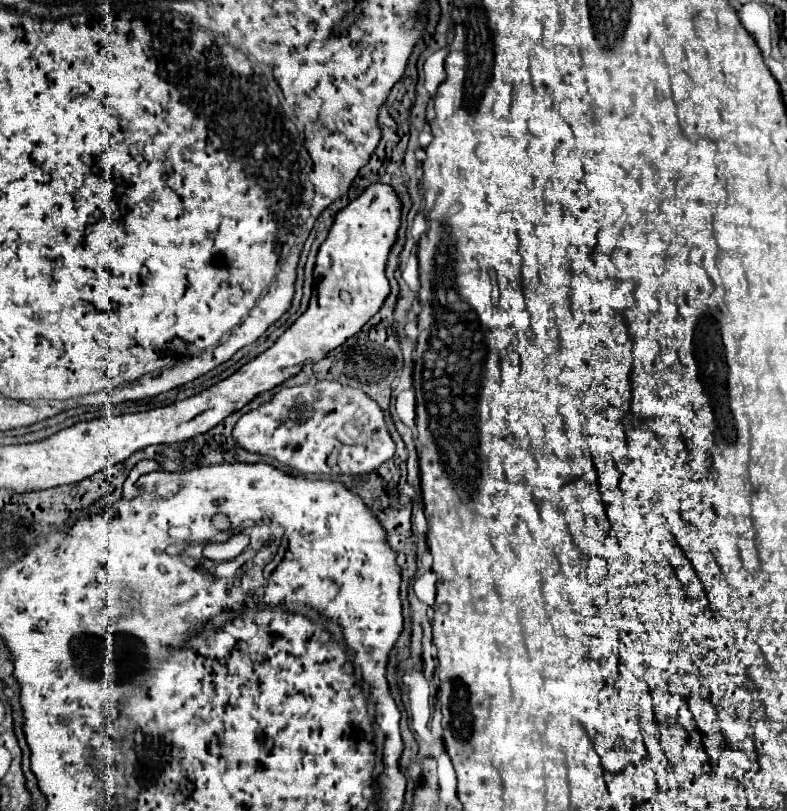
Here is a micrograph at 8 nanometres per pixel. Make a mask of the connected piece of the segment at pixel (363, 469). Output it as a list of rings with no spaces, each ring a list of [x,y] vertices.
[[[329,380],[281,388],[269,402],[237,420],[233,440],[247,452],[279,460],[299,474],[369,474],[395,454],[379,404],[359,388]]]

